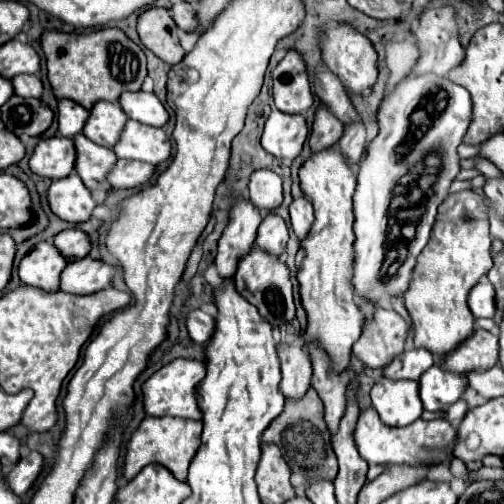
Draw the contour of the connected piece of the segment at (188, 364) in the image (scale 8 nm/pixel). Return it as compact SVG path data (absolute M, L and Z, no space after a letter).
M177 358L165 364L143 384L145 410L149 416L179 416L201 420L201 410L197 406L197 384L205 378L205 362Z

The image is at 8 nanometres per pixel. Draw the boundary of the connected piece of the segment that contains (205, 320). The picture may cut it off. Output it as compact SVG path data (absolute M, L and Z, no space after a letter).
M191 310L185 318L189 336L197 344L207 344L215 332L215 318L205 314L203 310Z

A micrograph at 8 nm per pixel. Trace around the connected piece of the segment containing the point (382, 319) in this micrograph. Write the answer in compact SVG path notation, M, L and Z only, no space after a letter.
M379 308L373 320L365 322L361 338L353 346L353 354L367 368L383 368L405 350L409 324L395 312Z

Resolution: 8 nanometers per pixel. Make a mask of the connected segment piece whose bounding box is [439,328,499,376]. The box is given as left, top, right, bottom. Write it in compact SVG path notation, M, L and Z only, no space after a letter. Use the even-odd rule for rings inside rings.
M475 328L475 334L467 338L455 352L445 358L439 358L439 366L457 374L469 374L473 370L493 368L499 362L499 344L497 336Z

